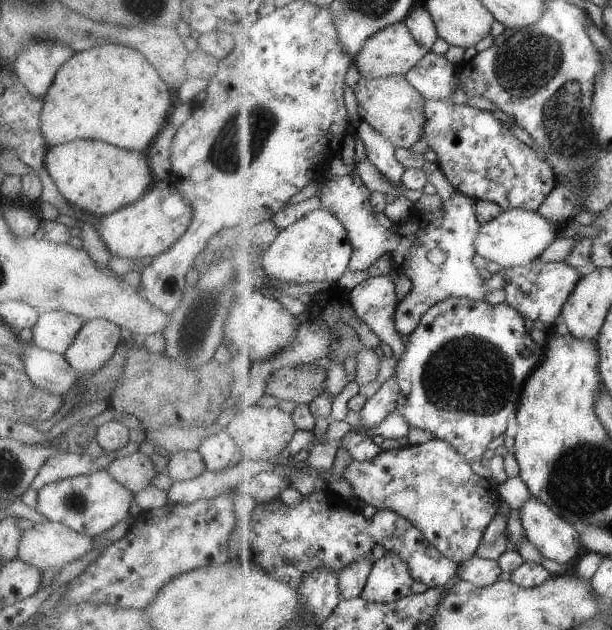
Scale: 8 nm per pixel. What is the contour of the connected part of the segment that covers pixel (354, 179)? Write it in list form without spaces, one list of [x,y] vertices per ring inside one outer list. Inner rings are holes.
[[[358,174],[332,178],[325,182],[320,192],[324,208],[343,221],[351,237],[353,255],[349,270],[367,270],[381,256],[392,254],[394,264],[400,264],[412,279],[413,289],[399,301],[395,312],[395,327],[402,336],[410,336],[420,326],[424,314],[447,298],[466,297],[477,301],[486,298],[488,288],[480,278],[480,268],[472,263],[481,227],[476,216],[475,198],[455,192],[440,210],[415,213],[409,220],[395,223],[373,207],[373,191]]]

